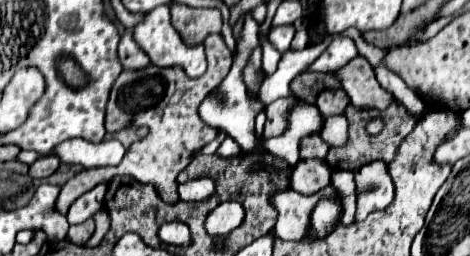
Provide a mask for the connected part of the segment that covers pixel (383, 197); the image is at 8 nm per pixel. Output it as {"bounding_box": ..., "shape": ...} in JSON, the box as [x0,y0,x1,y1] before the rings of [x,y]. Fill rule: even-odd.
{"bounding_box":[355,160,395,220],"shape":[[[382,160],[370,162],[355,172],[356,220],[364,220],[374,210],[384,210],[395,196],[395,187]]]}

